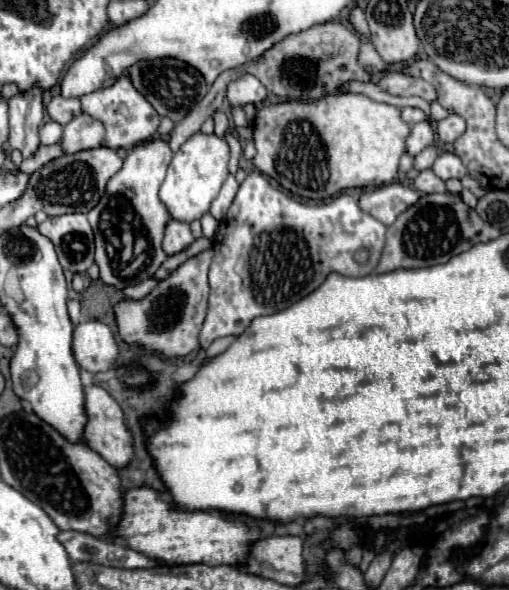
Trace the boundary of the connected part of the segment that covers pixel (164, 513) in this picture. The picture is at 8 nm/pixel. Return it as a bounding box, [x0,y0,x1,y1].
[108,487,260,565]

